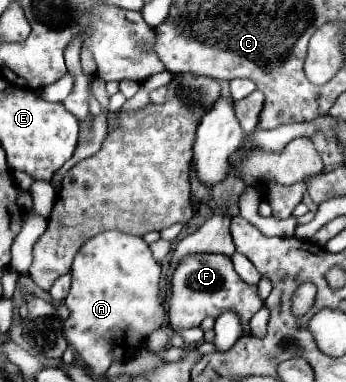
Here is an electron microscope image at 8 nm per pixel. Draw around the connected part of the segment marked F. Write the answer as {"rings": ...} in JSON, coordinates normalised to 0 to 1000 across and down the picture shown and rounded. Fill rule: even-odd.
{"rings":[[[558,662],[535,668],[512,704],[506,730],[494,741],[494,788],[488,788],[488,851],[506,861],[540,861],[540,856],[575,856],[592,830],[633,830],[645,814],[685,819],[697,830],[702,866],[720,872],[720,835],[760,804],[760,788],[743,777],[743,751],[720,751],[697,736],[697,725],[679,715],[668,673],[621,662]]]}

